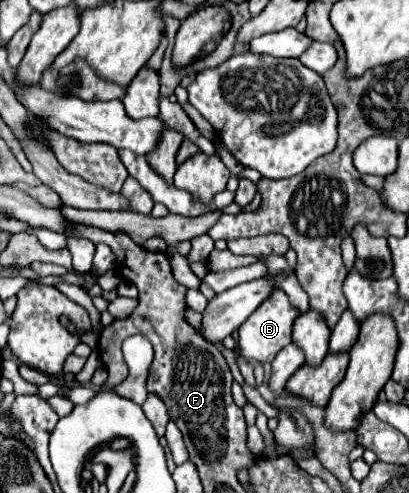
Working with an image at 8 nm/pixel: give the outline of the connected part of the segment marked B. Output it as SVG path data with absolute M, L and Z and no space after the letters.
M276 291L276 295L270 295L268 301L264 301L248 319L244 325L238 329L238 347L240 347L240 357L244 361L260 361L260 363L270 363L276 353L286 347L292 339L292 323L300 315L296 307L288 303L288 297L282 291Z

